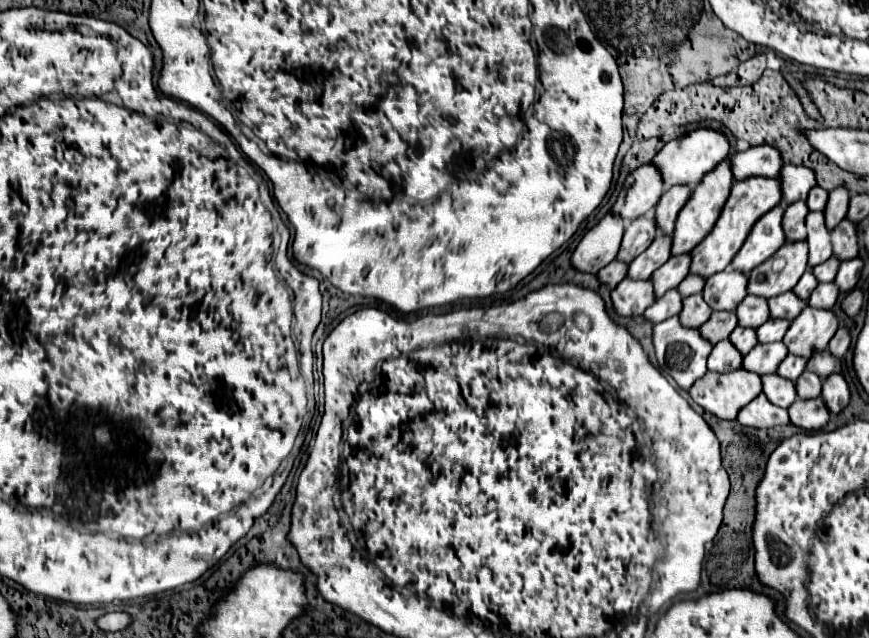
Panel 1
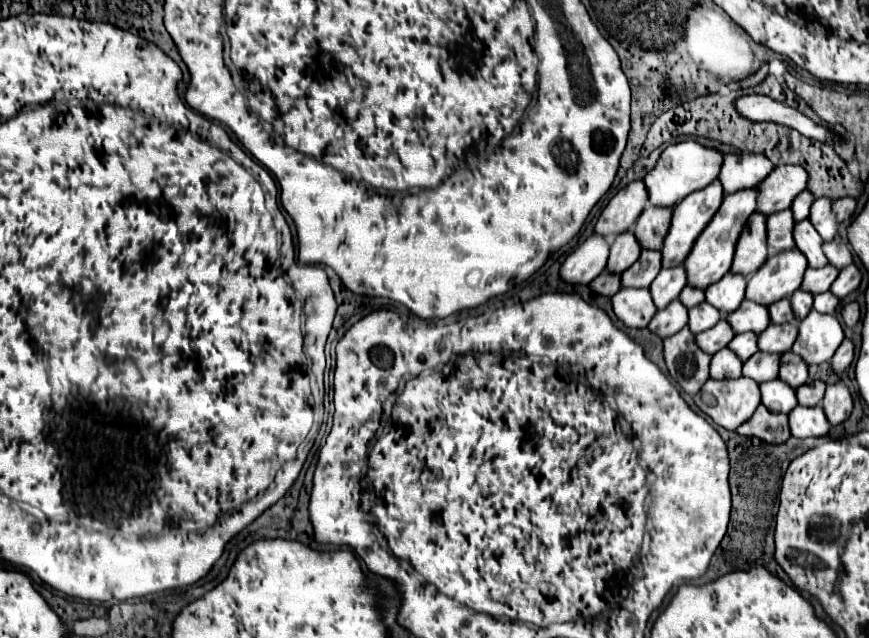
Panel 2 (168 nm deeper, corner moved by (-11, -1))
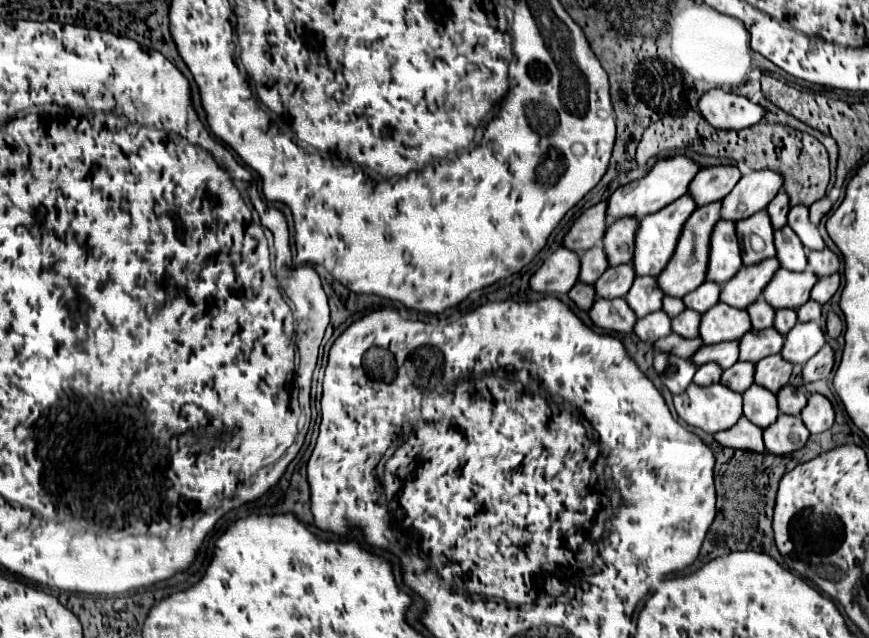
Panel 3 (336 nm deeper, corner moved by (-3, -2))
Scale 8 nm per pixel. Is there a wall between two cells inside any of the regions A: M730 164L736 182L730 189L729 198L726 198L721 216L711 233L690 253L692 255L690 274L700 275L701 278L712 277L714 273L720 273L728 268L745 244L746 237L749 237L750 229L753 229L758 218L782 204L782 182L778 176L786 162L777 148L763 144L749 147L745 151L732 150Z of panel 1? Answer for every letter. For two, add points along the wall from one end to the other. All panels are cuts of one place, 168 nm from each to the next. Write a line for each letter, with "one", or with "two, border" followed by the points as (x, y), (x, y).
A: two, border (777, 176), (748, 176), (736, 181)

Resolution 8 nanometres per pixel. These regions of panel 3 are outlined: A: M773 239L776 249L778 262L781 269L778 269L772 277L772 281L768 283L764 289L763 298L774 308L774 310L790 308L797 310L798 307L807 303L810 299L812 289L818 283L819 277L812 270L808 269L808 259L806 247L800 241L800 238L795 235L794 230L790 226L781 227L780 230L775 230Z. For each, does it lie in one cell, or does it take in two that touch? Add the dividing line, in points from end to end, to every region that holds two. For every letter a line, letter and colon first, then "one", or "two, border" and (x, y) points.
A: two, border (781, 268), (796, 271), (807, 269)

